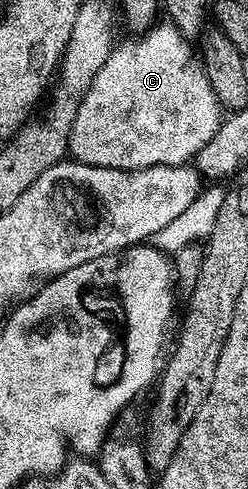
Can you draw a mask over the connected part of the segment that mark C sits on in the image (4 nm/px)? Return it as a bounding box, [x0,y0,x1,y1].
[68,21,222,170]

